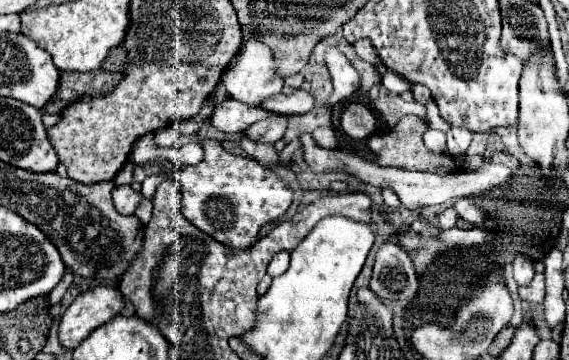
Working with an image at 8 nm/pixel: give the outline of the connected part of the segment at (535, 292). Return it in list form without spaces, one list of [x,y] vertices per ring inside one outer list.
[[[537,273],[531,287],[519,287],[521,299],[525,299],[525,301],[529,301],[533,305],[539,305],[543,301],[543,281],[545,281],[545,275]]]

